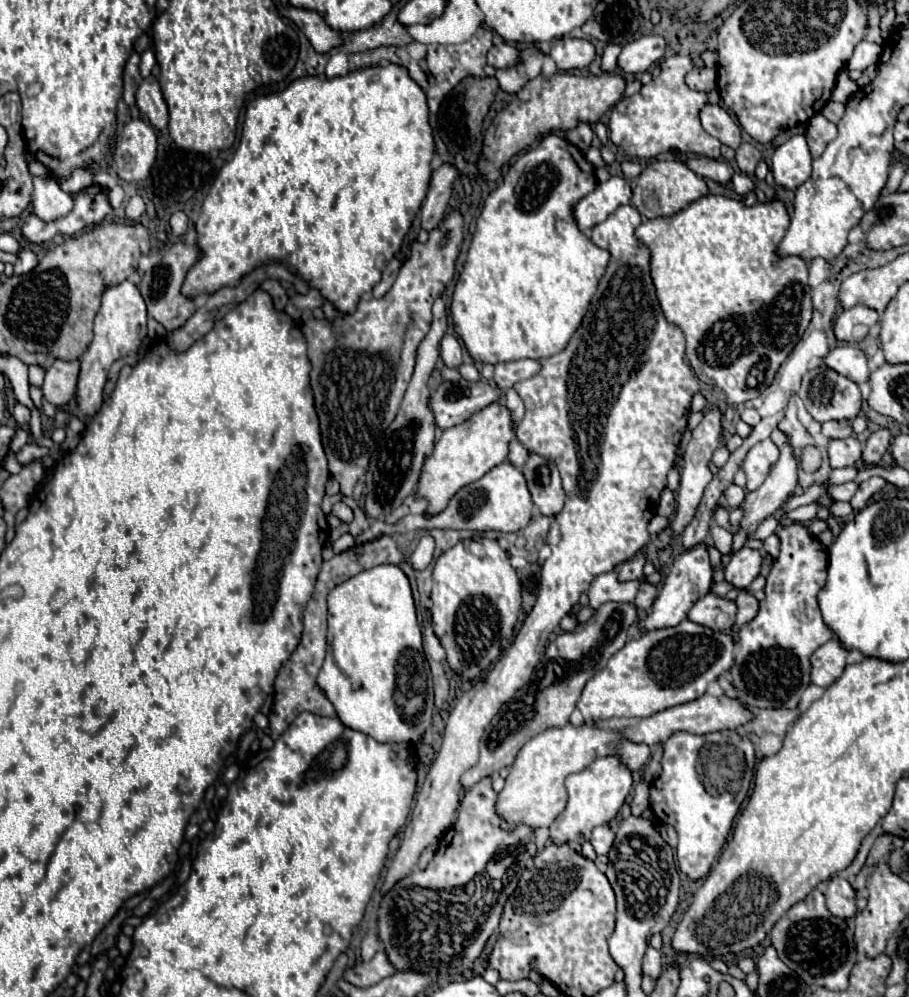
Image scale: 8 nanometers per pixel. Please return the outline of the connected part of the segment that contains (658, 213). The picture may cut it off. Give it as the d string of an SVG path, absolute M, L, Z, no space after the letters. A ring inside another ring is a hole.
M654 161L650 163L638 177L636 187L634 187L634 195L632 195L632 205L646 217L646 219L654 219L654 217L668 217L674 215L676 211L688 207L690 203L694 203L696 199L704 197L708 193L706 181L696 175L686 163L682 161Z

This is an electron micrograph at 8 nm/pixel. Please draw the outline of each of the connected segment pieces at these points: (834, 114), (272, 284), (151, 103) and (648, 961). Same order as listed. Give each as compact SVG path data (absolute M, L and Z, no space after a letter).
M828 101L828 105L822 109L822 115L828 119L828 121L832 121L832 123L838 123L840 121L840 117L844 115L844 105L842 103L836 103L836 101Z
M268 279L268 281L264 281L260 287L272 295L276 309L280 309L280 311L282 311L282 309L284 309L284 305L286 305L286 301L288 301L284 287L282 287L276 279Z
M154 75L146 77L138 91L136 91L136 105L140 109L140 113L144 117L148 117L148 121L164 131L168 127L168 107L166 107L166 101L162 97L162 91L160 91L160 85L158 85L158 79Z
M648 947L646 955L644 955L644 975L650 975L652 979L656 979L662 971L662 955L660 951L656 951L654 947Z

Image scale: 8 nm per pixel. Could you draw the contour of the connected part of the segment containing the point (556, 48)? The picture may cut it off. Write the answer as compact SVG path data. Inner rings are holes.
M562 37L550 49L550 57L554 59L560 71L584 69L594 61L594 55L596 55L594 45L588 39L576 37Z

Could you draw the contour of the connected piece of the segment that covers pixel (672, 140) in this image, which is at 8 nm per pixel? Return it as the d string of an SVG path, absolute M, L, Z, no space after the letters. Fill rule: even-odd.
M672 55L662 63L662 73L632 97L622 97L610 113L610 139L622 147L630 157L650 159L666 151L696 153L710 159L720 159L720 141L708 135L698 119L702 105L708 101L706 93L694 91L686 85L686 75L694 69L688 55Z

